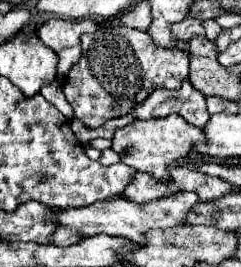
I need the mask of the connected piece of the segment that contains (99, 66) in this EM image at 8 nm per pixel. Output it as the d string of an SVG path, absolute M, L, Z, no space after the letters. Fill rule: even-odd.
M98 26L96 32L90 32L90 34L84 34L84 36L82 36L82 58L80 58L78 64L74 64L72 70L68 72L68 80L64 82L64 94L66 94L66 100L70 102L70 106L74 108L74 118L76 118L76 120L84 122L88 128L100 128L106 120L126 116L128 110L132 110L132 108L136 108L138 104L142 104L142 102L148 98L148 94L150 94L152 90L156 90L156 88L170 88L170 90L178 88L186 76L188 76L188 54L186 54L186 52L182 52L182 50L178 50L178 48L160 48L160 46L154 44L154 40L150 38L150 34L148 34L148 32L142 32L142 30L132 30L132 28L126 28L126 26Z

